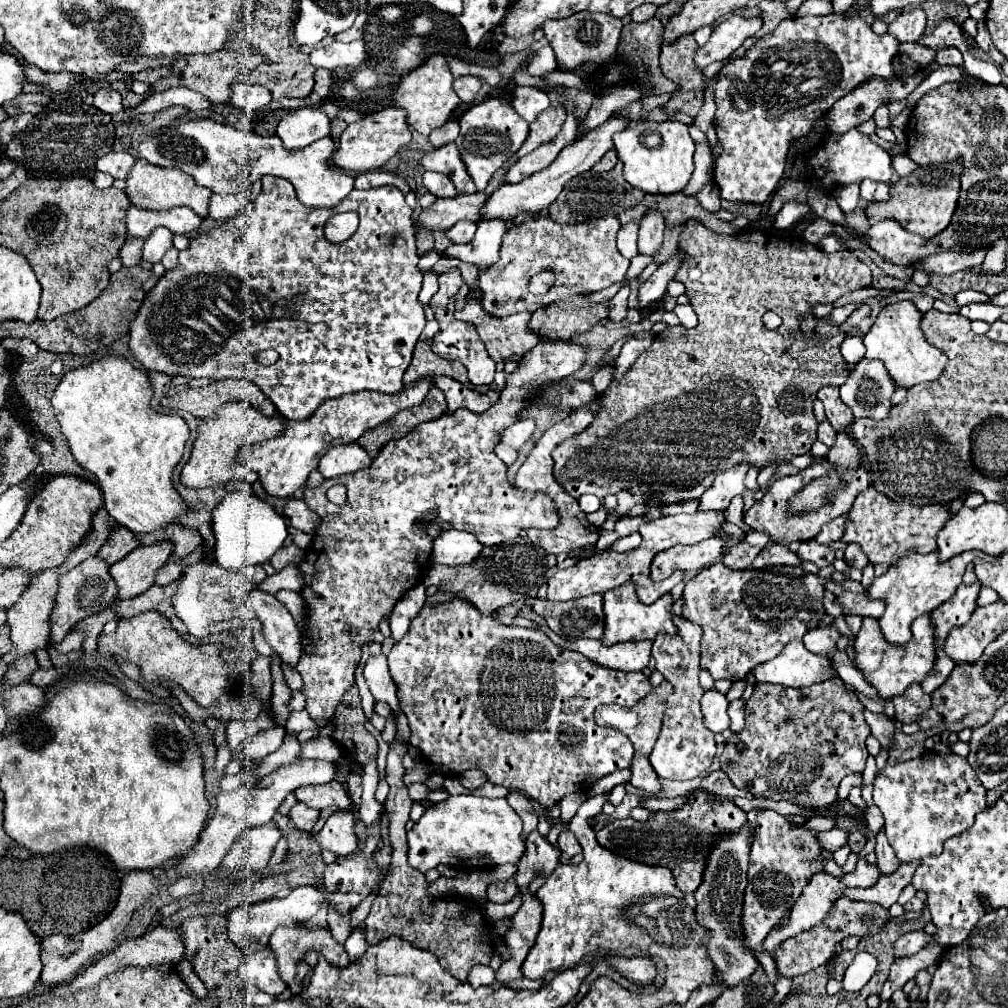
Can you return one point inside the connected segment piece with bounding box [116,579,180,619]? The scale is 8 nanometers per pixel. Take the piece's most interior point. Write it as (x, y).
(158, 598)

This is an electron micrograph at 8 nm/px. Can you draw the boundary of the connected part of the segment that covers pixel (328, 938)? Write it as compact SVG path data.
M278 927L270 939L270 949L278 961L278 973L280 973L280 979L284 979L286 983L290 983L290 991L292 995L298 995L302 991L302 981L296 979L296 965L300 961L304 961L306 953L308 951L316 951L320 957L324 957L332 967L348 967L350 959L348 959L348 953L344 951L344 945L338 945L330 931L326 929L310 929L310 927Z

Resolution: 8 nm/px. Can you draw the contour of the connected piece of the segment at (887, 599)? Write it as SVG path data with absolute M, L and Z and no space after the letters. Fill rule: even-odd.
M932 551L928 555L912 553L912 555L906 555L904 559L900 559L896 565L892 565L888 569L888 573L884 573L882 577L876 577L874 583L868 587L868 597L880 599L886 603L886 611L878 619L884 639L890 645L904 645L912 637L912 633L910 633L912 621L918 615L932 613L938 605L948 601L956 593L958 585L962 583L962 575L964 575L966 567L976 557L986 559L986 555L980 551L968 551L968 553L962 553L962 555L948 559L946 563L938 563L936 551Z

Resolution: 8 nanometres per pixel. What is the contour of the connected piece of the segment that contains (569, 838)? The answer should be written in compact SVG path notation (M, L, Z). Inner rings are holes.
M564 829L564 831L558 835L558 845L560 845L562 853L566 853L568 857L574 857L574 855L578 855L578 853L582 851L582 847L580 847L580 843L576 841L574 833L568 831L568 829Z

